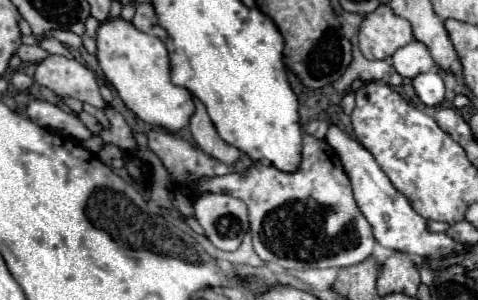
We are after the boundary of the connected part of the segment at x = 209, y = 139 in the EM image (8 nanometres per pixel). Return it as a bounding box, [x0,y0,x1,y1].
[190,98,240,164]

